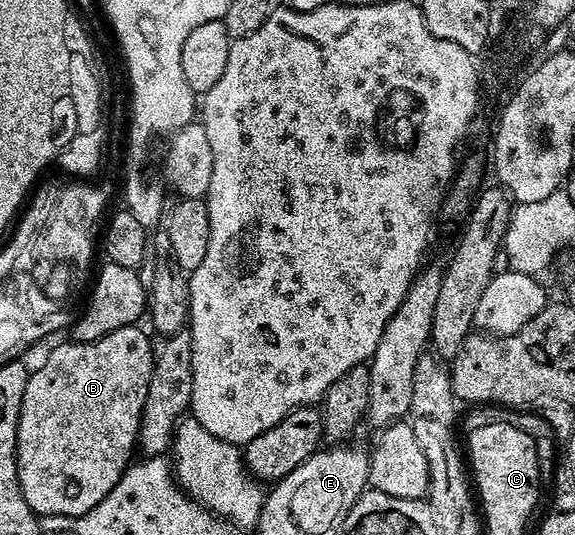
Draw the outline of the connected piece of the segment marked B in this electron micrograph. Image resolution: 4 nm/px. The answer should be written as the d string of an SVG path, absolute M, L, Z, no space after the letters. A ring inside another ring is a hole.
M128 325L98 341L57 345L45 362L30 372L17 420L16 458L19 487L34 513L74 518L91 511L119 483L134 460L155 356L154 342L149 342L150 334L146 333L137 325Z

